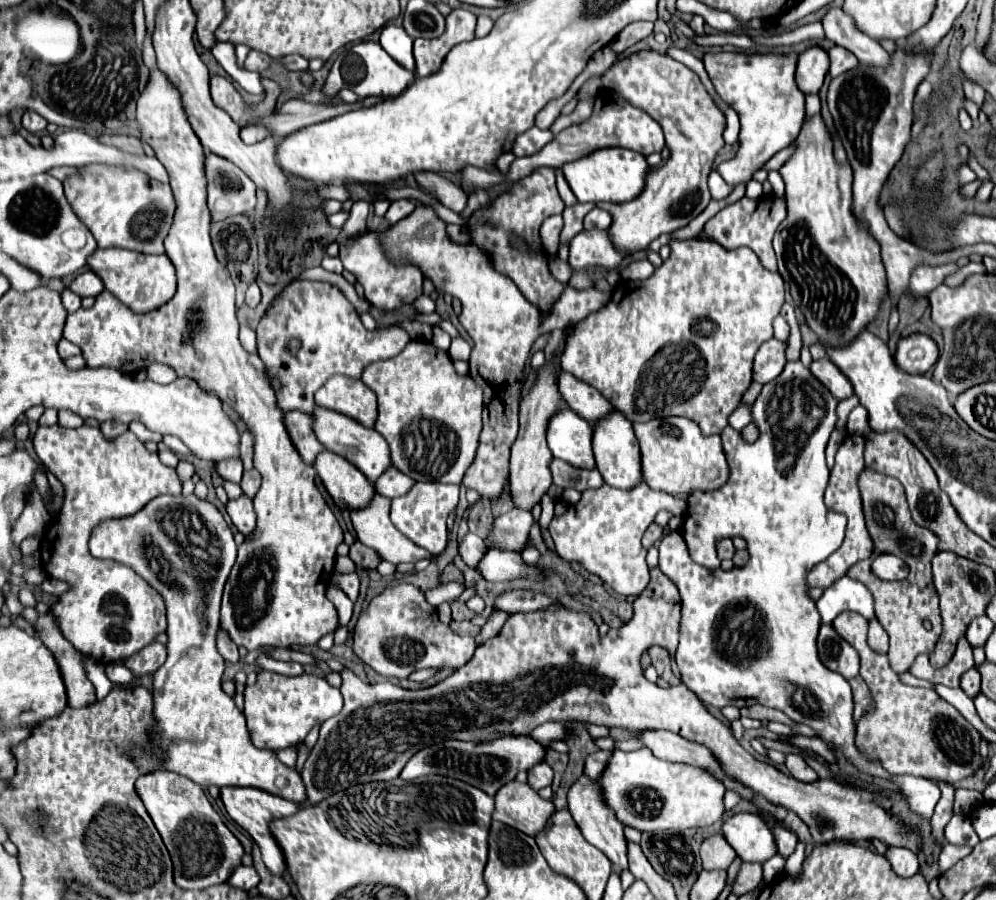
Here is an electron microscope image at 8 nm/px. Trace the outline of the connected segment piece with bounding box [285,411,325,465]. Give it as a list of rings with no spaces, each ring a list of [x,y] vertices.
[[[287,411],[285,413],[285,427],[291,435],[291,441],[295,443],[299,455],[307,465],[313,465],[317,455],[325,449],[319,439],[315,439],[313,431],[313,415],[301,413],[301,411]]]

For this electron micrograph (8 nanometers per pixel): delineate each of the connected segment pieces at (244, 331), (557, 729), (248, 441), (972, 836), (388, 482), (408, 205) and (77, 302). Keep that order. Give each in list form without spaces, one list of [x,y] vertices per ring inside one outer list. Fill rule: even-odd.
[[[241,327],[239,331],[239,339],[241,339],[241,345],[251,351],[251,353],[257,353],[255,347],[257,347],[257,337],[255,337],[255,331],[249,329],[249,327]]]
[[[547,722],[536,727],[529,735],[544,747],[550,748],[552,741],[564,741],[565,727],[561,722]]]
[[[247,431],[241,435],[241,459],[247,471],[253,469],[253,437]]]
[[[951,819],[951,823],[945,827],[945,839],[951,845],[961,847],[975,847],[979,843],[979,837],[975,831],[971,831],[969,819]]]
[[[395,467],[387,469],[377,481],[375,481],[375,489],[379,495],[393,499],[399,495],[407,495],[407,491],[411,491],[411,487],[415,485],[415,481],[407,475],[403,475],[401,471],[395,471]]]
[[[397,199],[397,201],[391,203],[389,211],[385,213],[385,219],[387,219],[389,223],[397,223],[397,221],[401,221],[403,217],[407,217],[409,213],[413,213],[413,209],[415,209],[415,205],[413,205],[409,199]]]
[[[65,289],[61,297],[63,297],[63,305],[65,305],[67,313],[75,313],[77,309],[81,309],[81,297],[79,297],[77,293],[73,293],[73,291]]]

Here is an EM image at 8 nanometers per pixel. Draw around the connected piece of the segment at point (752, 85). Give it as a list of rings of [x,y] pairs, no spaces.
[[[707,53],[703,65],[721,95],[721,99],[733,107],[741,119],[739,149],[733,159],[719,163],[719,175],[731,185],[749,183],[753,173],[761,169],[777,151],[793,143],[801,131],[805,119],[805,95],[795,85],[797,55],[773,55],[773,53]]]

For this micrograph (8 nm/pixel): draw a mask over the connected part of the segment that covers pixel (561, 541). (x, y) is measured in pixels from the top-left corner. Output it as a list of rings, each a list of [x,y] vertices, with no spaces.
[[[645,483],[631,491],[619,491],[615,487],[603,485],[599,489],[583,491],[583,497],[577,505],[571,505],[563,517],[555,517],[551,521],[549,533],[557,553],[563,559],[577,561],[591,573],[597,573],[615,593],[637,597],[651,579],[647,569],[647,551],[641,545],[643,531],[653,523],[659,511],[683,515],[685,509],[685,499],[667,495],[663,491],[653,491]]]

